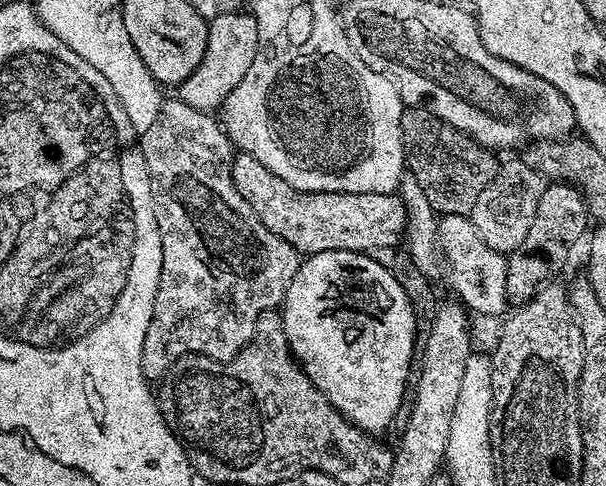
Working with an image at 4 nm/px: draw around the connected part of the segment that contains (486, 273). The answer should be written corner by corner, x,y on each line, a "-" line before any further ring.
462,214
443,215
438,222
438,231
446,270
450,278
452,274
452,286
456,289
455,297
473,315
500,313
503,315
510,306
506,292
507,257
490,248
490,244
486,244
486,240
478,236
471,217

